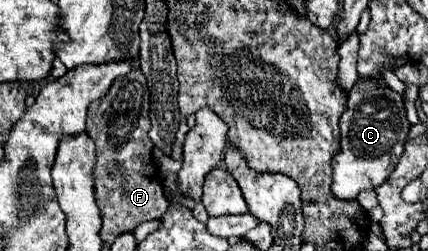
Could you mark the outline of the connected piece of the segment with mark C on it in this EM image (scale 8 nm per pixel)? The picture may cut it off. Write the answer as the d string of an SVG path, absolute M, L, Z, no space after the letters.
M358 79L348 93L348 109L340 115L340 151L332 157L332 195L354 201L360 191L384 183L404 151L408 129L404 99L392 89L376 89L374 81Z

